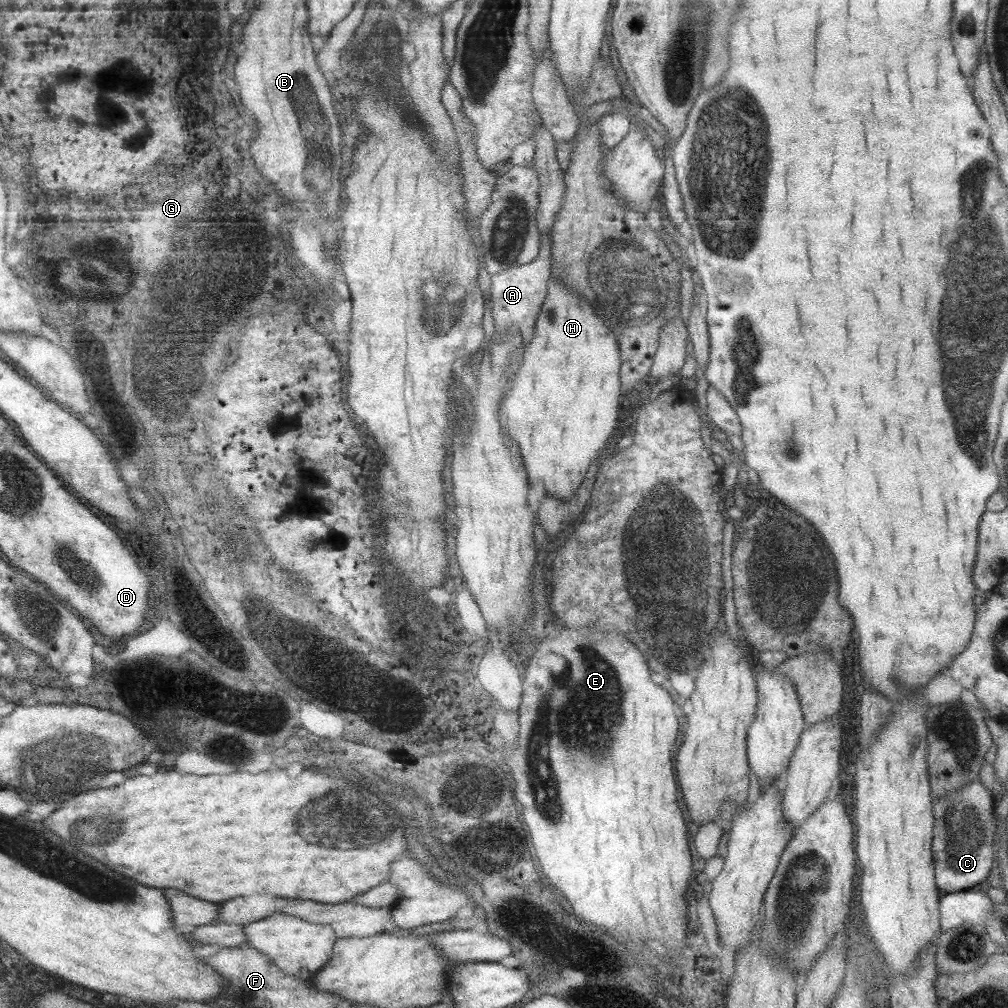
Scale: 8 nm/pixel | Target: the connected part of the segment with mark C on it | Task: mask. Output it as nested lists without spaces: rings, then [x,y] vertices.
[[[971,780],[971,783],[965,783],[963,787],[959,787],[959,789],[955,789],[953,792],[949,792],[945,795],[941,795],[939,798],[935,798],[932,800],[932,818],[933,818],[933,826],[932,826],[932,844],[931,851],[934,858],[934,881],[935,886],[943,893],[954,893],[957,891],[962,891],[968,888],[975,886],[975,884],[979,884],[982,880],[987,879],[986,876],[990,872],[991,863],[992,863],[992,855],[993,855],[993,838],[995,838],[996,828],[993,820],[995,820],[995,803],[993,803],[993,794],[992,791],[988,791],[978,780]]]

